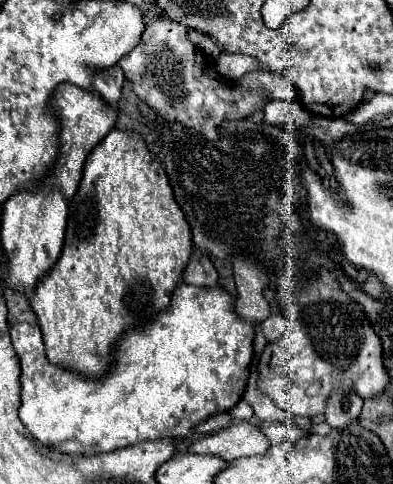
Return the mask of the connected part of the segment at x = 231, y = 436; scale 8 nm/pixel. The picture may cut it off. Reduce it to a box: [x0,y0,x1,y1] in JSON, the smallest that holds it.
[189,424,269,462]

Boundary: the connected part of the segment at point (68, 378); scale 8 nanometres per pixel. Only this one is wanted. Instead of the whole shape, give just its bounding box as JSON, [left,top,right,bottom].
[11,284,253,456]

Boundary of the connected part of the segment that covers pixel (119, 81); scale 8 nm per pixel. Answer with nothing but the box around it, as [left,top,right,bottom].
[93,66,123,108]

